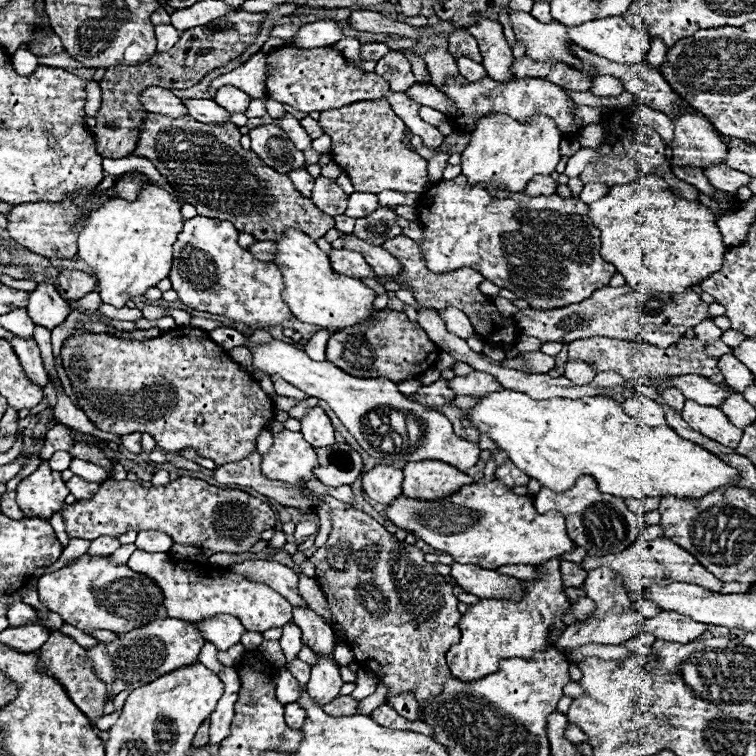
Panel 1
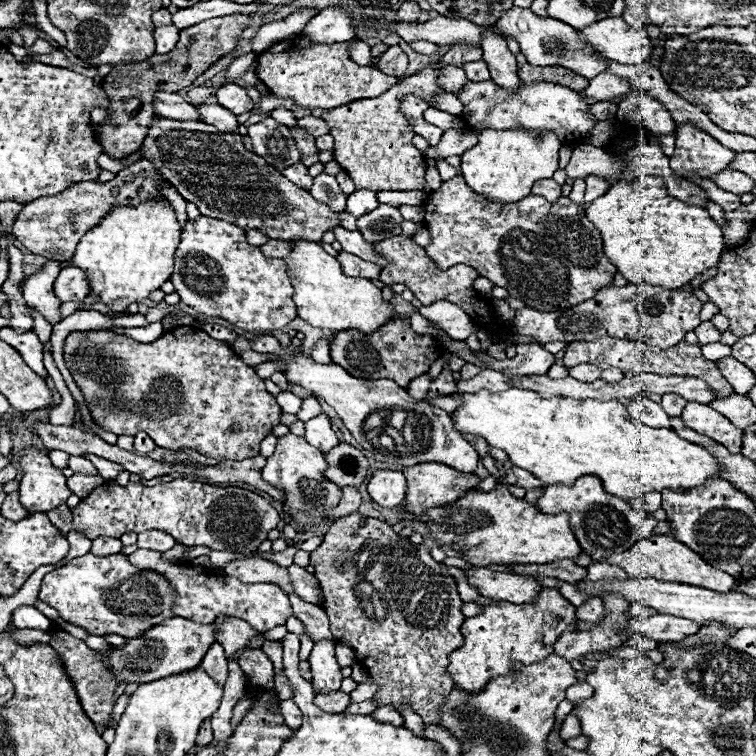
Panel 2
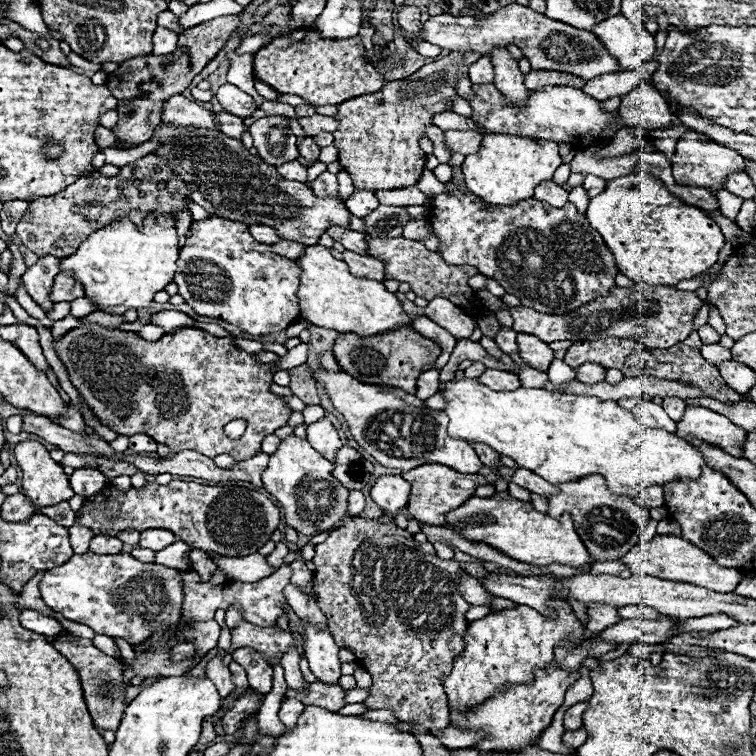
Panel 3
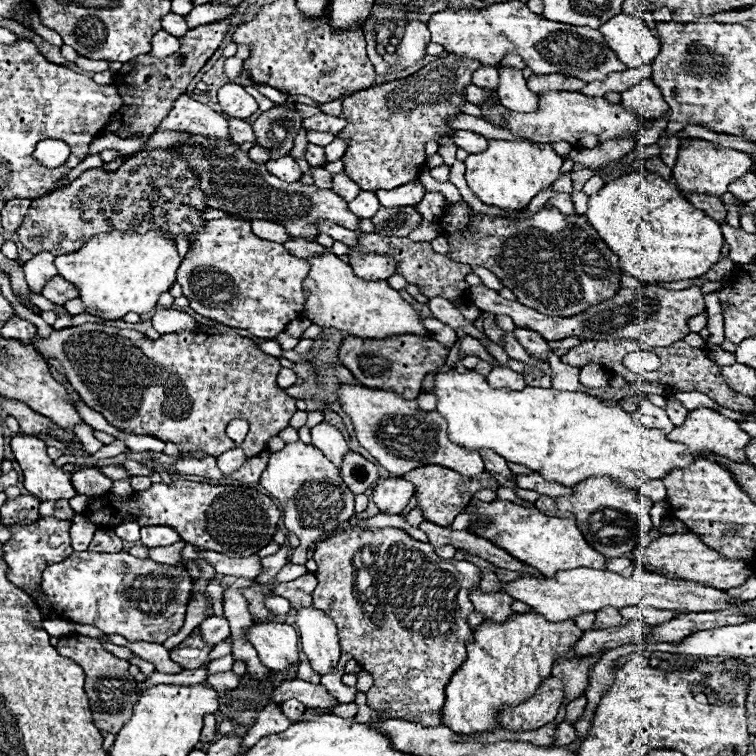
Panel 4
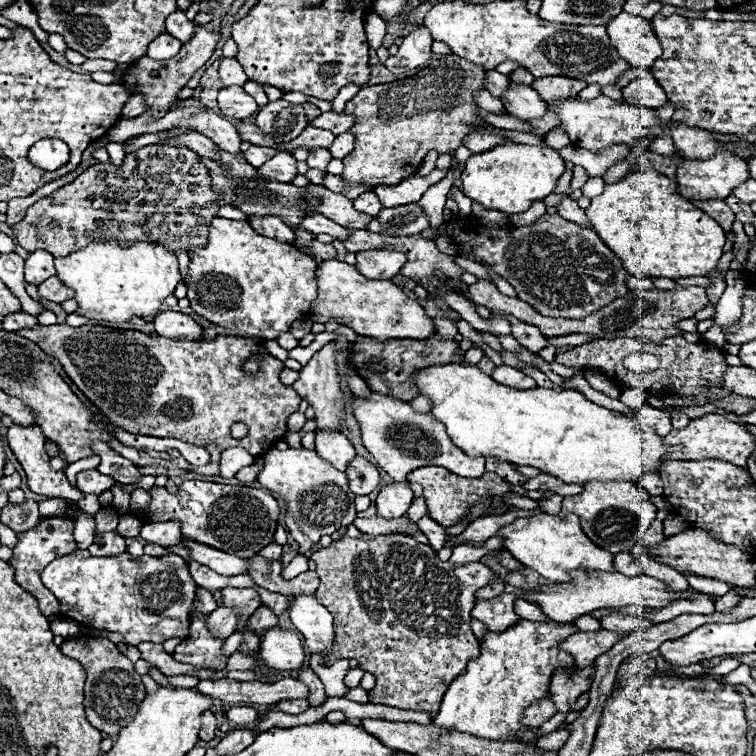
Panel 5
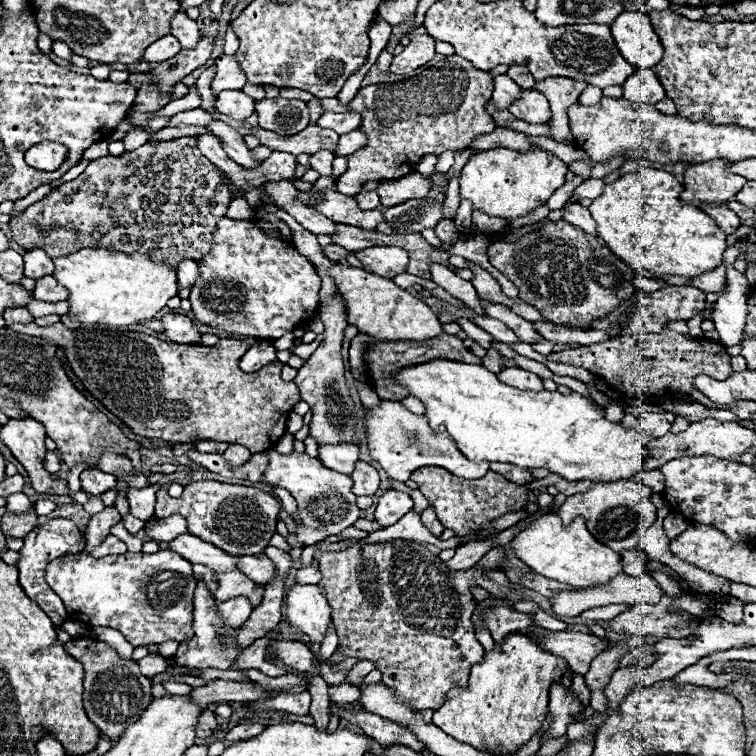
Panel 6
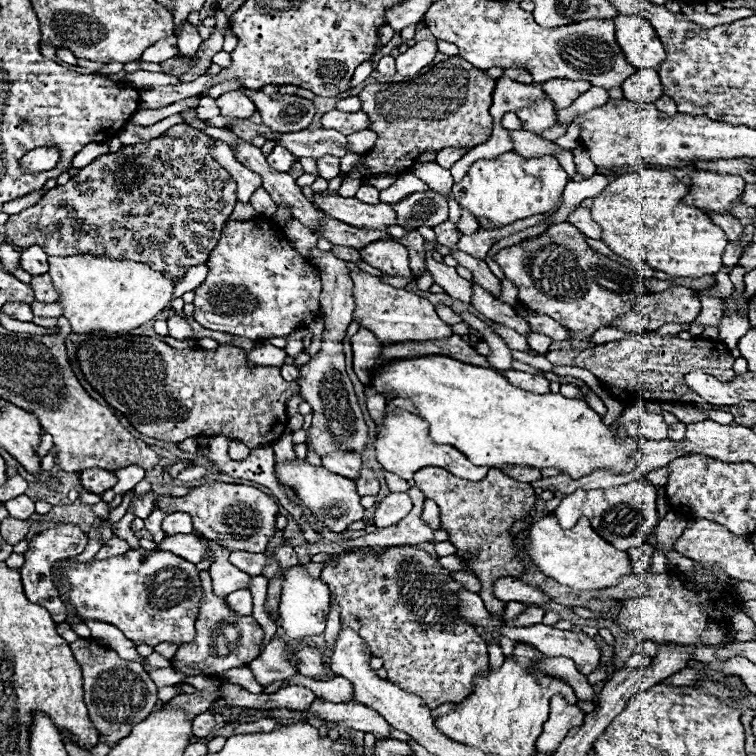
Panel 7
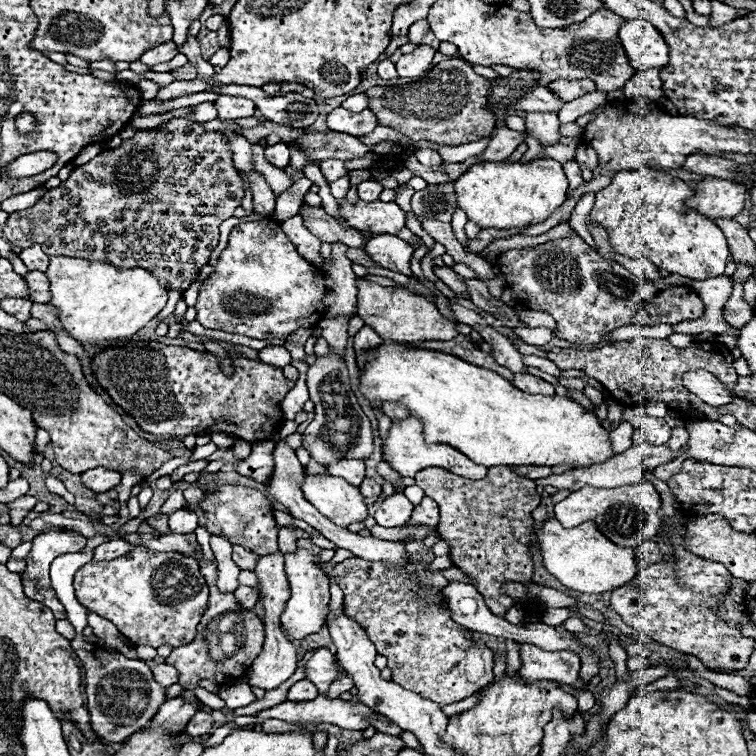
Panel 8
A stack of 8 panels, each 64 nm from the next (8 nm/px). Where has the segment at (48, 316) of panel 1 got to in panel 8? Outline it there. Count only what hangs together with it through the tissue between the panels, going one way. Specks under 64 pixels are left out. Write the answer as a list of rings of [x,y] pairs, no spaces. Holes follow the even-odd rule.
[[[34,244],[30,248],[24,248],[20,252],[20,258],[22,258],[22,262],[26,264],[28,270],[40,270],[40,272],[44,272],[48,268],[48,254],[44,254],[38,244]]]

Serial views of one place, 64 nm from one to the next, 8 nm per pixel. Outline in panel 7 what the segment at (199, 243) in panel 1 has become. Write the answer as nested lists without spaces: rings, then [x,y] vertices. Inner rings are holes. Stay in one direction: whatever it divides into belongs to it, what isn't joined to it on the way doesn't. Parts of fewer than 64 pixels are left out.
[[[228,220],[224,222],[226,230],[220,234],[216,248],[210,252],[206,260],[208,276],[206,280],[194,290],[194,320],[210,330],[230,332],[236,336],[246,336],[250,340],[270,340],[288,336],[290,332],[298,330],[308,318],[316,316],[320,310],[318,296],[322,290],[322,282],[318,270],[300,256],[290,242],[286,240],[284,232],[276,226],[260,224],[256,220],[238,222]]]

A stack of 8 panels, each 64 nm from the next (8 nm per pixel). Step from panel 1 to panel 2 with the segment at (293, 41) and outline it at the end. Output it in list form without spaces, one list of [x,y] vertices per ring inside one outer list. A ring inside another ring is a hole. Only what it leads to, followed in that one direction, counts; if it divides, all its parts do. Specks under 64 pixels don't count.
[[[330,6],[328,10],[314,16],[306,28],[302,30],[302,36],[306,36],[314,44],[334,44],[334,42],[346,42],[354,38],[354,18],[352,14],[344,14],[342,10]]]

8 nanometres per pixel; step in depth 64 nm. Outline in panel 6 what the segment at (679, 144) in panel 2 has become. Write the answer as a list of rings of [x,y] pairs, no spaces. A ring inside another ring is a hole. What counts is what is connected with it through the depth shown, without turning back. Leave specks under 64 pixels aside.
[[[718,158],[702,164],[690,164],[684,170],[684,190],[680,198],[686,202],[710,202],[710,204],[726,204],[732,196],[736,196],[746,178],[730,172],[730,160]]]

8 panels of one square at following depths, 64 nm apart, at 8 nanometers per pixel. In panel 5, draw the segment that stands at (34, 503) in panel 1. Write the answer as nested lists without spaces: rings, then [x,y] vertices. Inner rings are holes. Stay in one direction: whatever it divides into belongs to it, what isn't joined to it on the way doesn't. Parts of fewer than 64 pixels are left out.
[[[18,424],[10,426],[8,432],[6,432],[6,440],[8,440],[8,446],[12,448],[12,452],[16,454],[18,462],[22,464],[24,472],[26,472],[26,484],[32,492],[36,494],[42,494],[46,498],[64,498],[64,500],[70,500],[70,502],[78,502],[84,498],[84,494],[80,490],[76,490],[68,478],[64,476],[62,470],[52,470],[50,468],[50,456],[46,454],[44,450],[44,444],[46,444],[46,438],[42,434],[42,430],[38,426],[28,426],[28,428],[22,428]]]

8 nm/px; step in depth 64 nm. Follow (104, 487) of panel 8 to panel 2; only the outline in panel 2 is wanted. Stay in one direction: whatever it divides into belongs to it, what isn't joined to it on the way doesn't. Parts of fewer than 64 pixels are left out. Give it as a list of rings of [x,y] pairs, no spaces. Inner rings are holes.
[[[74,474],[68,478],[68,488],[78,498],[86,498],[92,490],[102,486],[106,480],[102,476],[86,476],[86,474]]]

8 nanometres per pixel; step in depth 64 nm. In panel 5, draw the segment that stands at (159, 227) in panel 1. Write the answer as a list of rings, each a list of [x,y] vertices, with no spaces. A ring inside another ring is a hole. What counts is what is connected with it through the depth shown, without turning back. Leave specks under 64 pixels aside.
[[[118,240],[92,242],[80,252],[72,252],[62,258],[54,258],[56,276],[70,286],[78,302],[78,314],[106,322],[128,322],[132,316],[156,314],[162,300],[174,294],[176,284],[182,280],[178,270],[178,258],[172,250],[156,242],[136,242],[132,246],[120,246]]]

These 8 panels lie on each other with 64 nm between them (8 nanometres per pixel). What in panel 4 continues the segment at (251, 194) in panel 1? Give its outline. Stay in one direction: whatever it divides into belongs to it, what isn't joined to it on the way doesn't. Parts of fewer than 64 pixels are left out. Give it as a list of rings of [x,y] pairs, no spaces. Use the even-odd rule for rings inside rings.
[[[190,134],[192,146],[176,144],[168,148],[176,158],[186,160],[192,176],[200,178],[200,188],[206,194],[206,206],[232,214],[236,218],[252,220],[268,220],[278,222],[286,228],[288,236],[302,238],[308,242],[316,240],[316,222],[330,220],[348,230],[358,228],[358,218],[348,210],[348,202],[344,202],[332,190],[320,190],[316,186],[300,184],[300,182],[284,182],[270,174],[264,164],[256,164],[250,160],[248,152],[240,150],[238,144],[230,140],[206,138],[200,134]],[[242,176],[242,178],[228,178]]]

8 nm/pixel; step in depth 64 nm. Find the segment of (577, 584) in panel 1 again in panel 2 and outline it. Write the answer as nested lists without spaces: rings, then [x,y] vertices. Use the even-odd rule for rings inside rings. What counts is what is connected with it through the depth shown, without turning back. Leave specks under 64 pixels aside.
[[[560,560],[548,564],[510,564],[516,574],[537,575],[542,574],[547,577],[558,578],[570,584],[576,584],[586,578],[586,568],[576,566],[572,560]]]

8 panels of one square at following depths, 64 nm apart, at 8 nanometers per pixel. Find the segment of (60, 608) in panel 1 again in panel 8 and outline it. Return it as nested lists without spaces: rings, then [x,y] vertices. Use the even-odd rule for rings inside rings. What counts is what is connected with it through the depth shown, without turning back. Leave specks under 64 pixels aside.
[[[144,546],[132,548],[128,554],[114,558],[110,562],[88,562],[74,574],[74,590],[76,600],[86,608],[86,612],[96,612],[98,616],[110,620],[132,644],[140,646],[182,646],[194,640],[196,626],[200,622],[200,614],[208,604],[208,586],[200,574],[198,560],[184,558],[184,554],[168,554],[154,552]]]

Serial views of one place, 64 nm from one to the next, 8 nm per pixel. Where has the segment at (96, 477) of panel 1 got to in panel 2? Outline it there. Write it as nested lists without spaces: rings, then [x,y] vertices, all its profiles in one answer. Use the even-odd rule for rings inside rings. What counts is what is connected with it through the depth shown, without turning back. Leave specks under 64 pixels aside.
[[[70,456],[70,460],[68,460],[68,466],[74,470],[74,472],[78,472],[78,474],[98,474],[98,470],[96,470],[96,466],[90,462],[90,460],[86,460],[86,458],[82,458],[82,456]]]

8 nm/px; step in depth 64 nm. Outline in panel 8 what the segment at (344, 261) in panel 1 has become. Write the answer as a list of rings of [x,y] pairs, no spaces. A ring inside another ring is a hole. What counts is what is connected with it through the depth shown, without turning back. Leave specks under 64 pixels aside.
[[[378,234],[366,242],[364,250],[370,256],[370,260],[376,262],[378,266],[400,272],[404,276],[412,276],[410,258],[412,258],[414,248],[408,242],[392,234]]]

